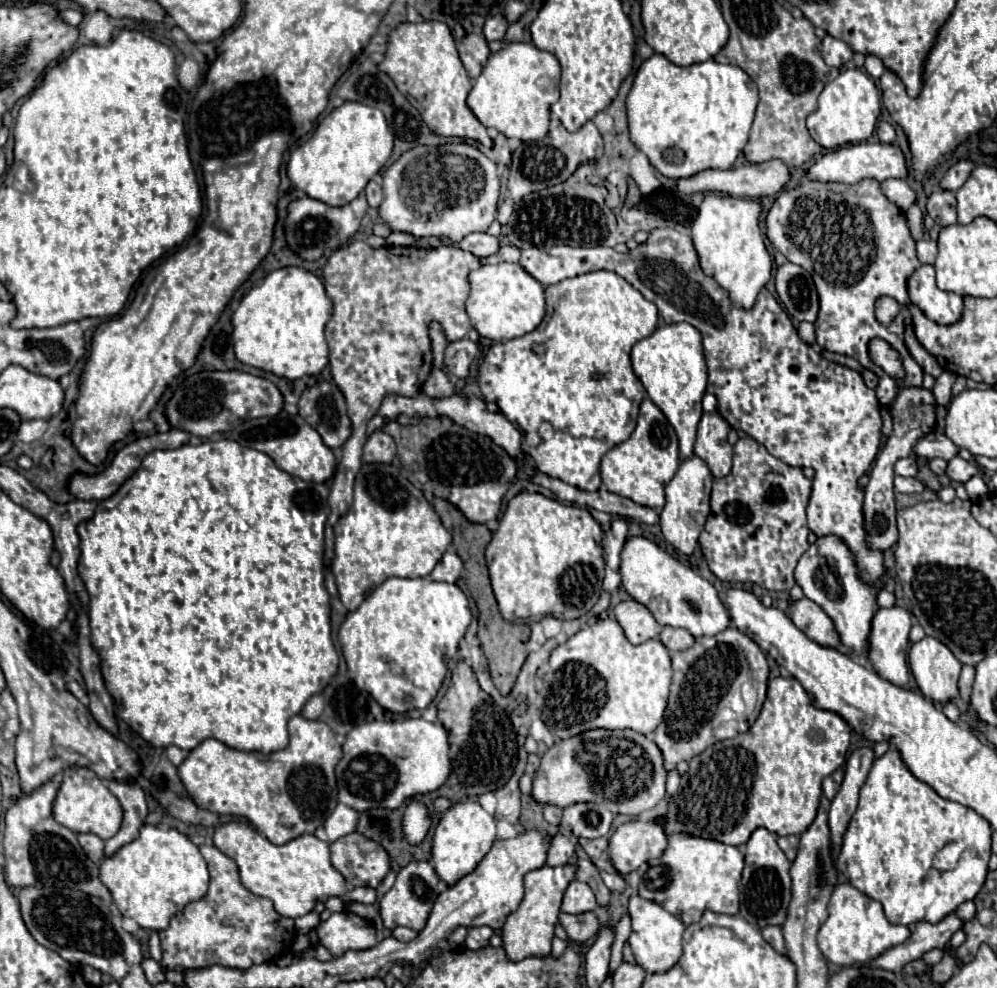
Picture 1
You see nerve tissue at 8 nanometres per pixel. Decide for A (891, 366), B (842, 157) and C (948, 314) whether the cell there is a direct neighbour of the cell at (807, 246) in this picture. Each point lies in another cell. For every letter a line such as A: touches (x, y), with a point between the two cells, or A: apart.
A: touches (883, 368)
B: touches (843, 183)
C: touches (906, 284)

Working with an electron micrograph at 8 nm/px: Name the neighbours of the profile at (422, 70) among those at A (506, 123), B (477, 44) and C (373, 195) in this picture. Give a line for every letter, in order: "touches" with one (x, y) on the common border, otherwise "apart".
A: touches (471, 109)
B: touches (463, 63)
C: apart

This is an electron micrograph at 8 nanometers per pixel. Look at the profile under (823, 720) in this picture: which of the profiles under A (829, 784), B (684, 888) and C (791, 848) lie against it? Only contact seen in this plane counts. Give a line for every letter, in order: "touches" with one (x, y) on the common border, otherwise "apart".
A: touches (827, 776)
B: touches (705, 838)
C: touches (787, 835)

